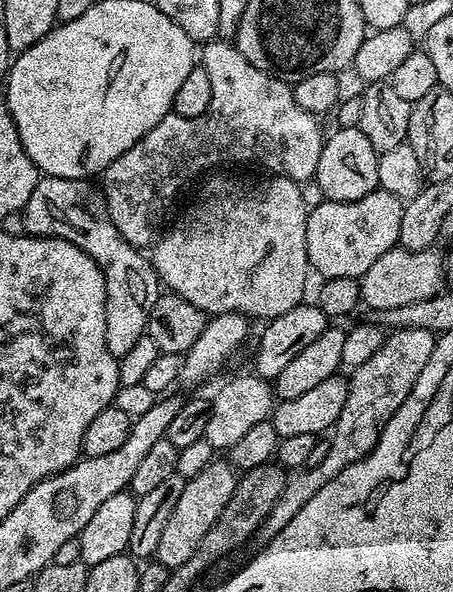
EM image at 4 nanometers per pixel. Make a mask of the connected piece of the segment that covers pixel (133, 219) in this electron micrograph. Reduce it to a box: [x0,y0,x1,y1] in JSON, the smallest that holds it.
[103,39,323,247]

